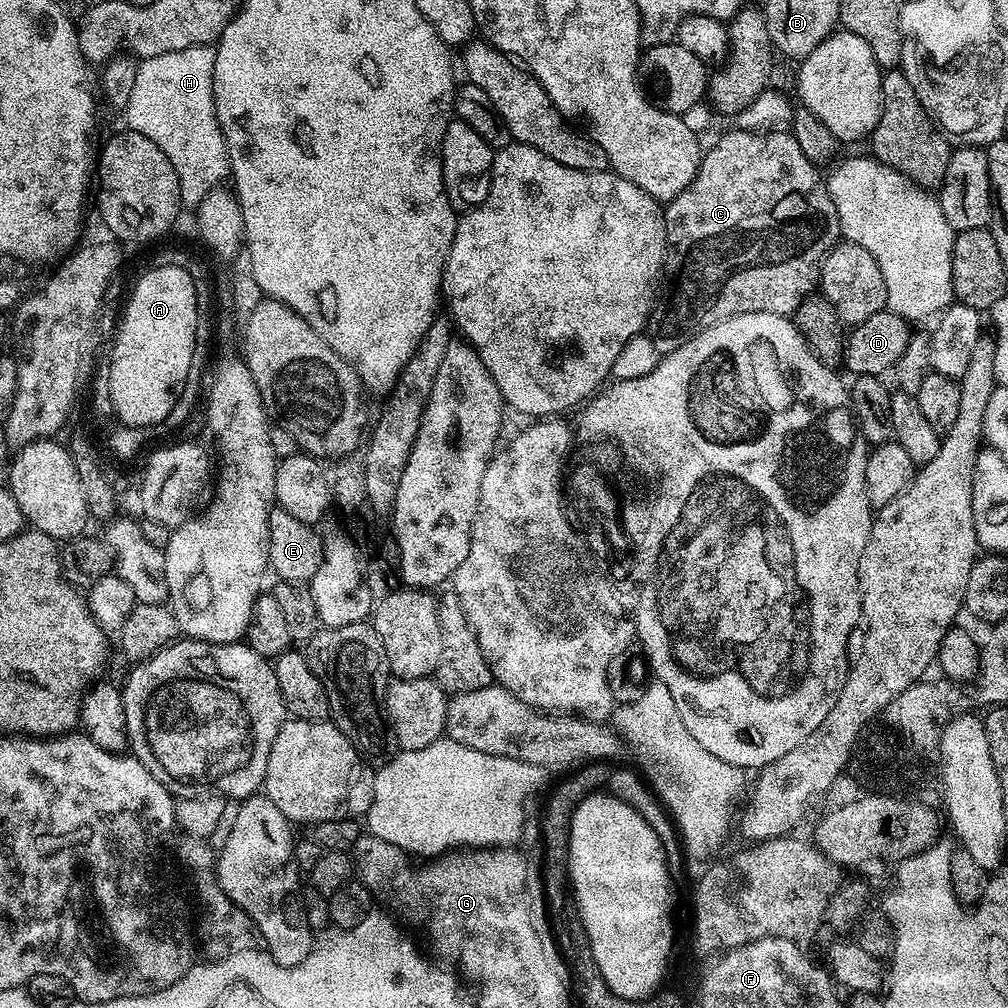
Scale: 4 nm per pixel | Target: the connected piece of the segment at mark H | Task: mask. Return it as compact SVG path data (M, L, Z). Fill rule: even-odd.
M215 47L187 48L174 50L168 54L158 54L149 60L140 60L136 64L134 86L130 90L127 127L138 134L146 134L166 158L170 158L170 166L174 166L174 174L178 174L180 187L180 203L185 209L195 209L197 204L216 188L221 187L229 179L228 147L220 129L214 106L214 58Z

